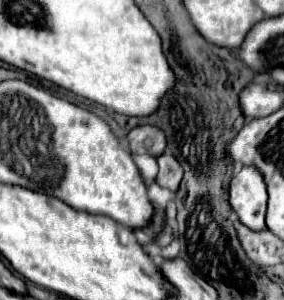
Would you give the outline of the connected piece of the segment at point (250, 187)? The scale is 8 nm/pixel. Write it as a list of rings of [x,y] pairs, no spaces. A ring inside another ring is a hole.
[[[242,166],[242,170],[230,182],[230,204],[240,220],[252,228],[262,230],[266,228],[266,204],[268,204],[268,190],[264,176],[254,166]]]

